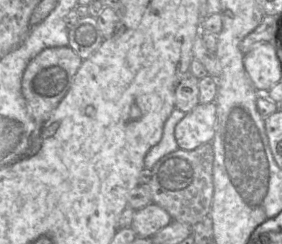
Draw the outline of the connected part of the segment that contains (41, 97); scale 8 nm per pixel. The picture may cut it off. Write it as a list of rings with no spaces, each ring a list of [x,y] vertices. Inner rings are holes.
[[[64,46],[45,48],[28,63],[21,81],[22,94],[26,100],[27,111],[36,123],[42,125],[50,118],[67,94],[82,61],[70,46]]]

